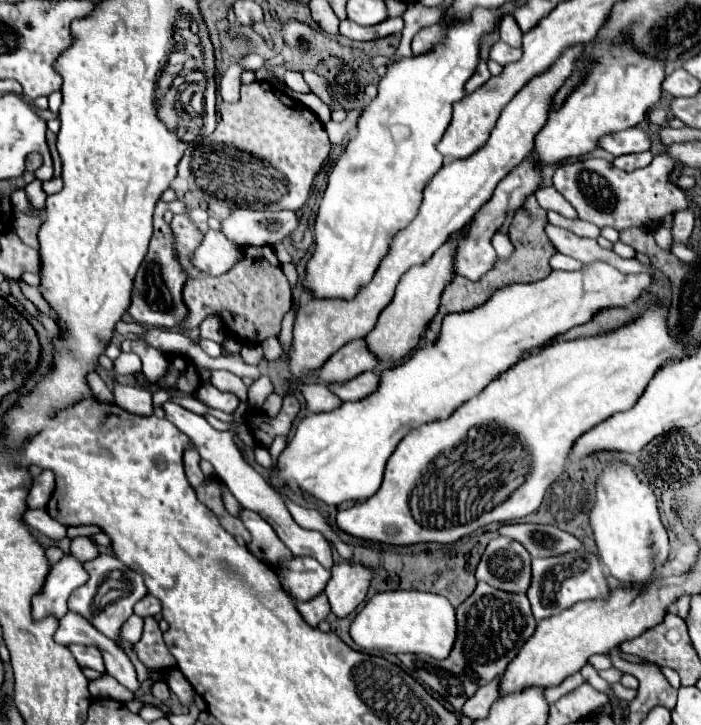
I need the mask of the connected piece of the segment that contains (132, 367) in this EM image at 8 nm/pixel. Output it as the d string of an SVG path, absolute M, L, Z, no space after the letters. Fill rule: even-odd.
M130 354L130 356L126 356L126 358L122 358L122 356L118 356L116 360L114 360L114 378L116 376L122 376L122 374L134 374L134 372L138 372L140 370L140 358L136 356L136 354Z

